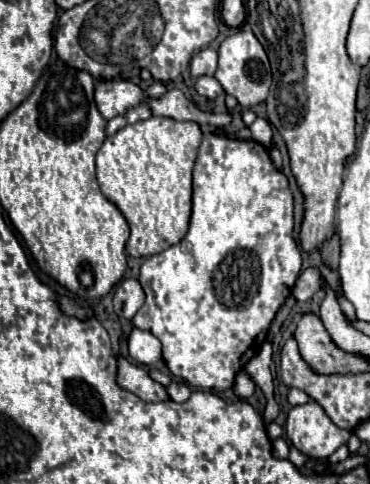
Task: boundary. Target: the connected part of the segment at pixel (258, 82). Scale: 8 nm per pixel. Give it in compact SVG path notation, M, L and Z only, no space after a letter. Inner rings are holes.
M241 29L239 33L227 37L221 43L221 47L219 47L219 67L215 71L215 79L243 107L253 107L253 105L263 103L267 99L271 83L273 83L271 65L269 65L269 57L267 57L263 45L257 41L257 37L253 35L251 29Z

